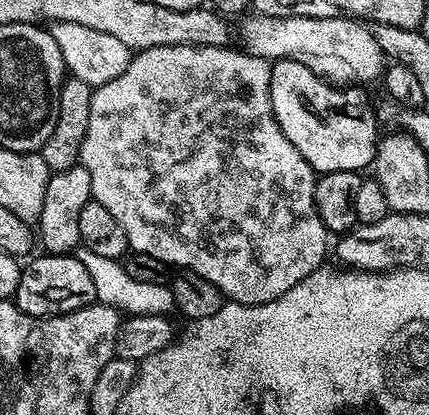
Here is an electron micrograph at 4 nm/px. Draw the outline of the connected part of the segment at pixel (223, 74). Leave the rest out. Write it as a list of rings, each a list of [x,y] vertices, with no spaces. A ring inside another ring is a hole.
[[[166,45],[165,47],[138,50],[132,56],[129,67],[125,67],[125,71],[121,71],[121,75],[117,75],[117,79],[109,79],[109,83],[94,86],[95,94],[93,95],[93,103],[89,103],[89,131],[85,131],[85,143],[81,143],[79,164],[85,167],[85,171],[89,171],[92,198],[97,203],[101,203],[101,207],[108,209],[113,215],[113,219],[117,219],[117,223],[121,223],[121,227],[125,231],[125,239],[127,240],[128,246],[134,252],[136,249],[137,252],[144,253],[145,256],[152,257],[155,261],[164,261],[167,265],[176,265],[176,270],[196,273],[197,275],[201,275],[201,279],[209,279],[209,283],[213,283],[213,287],[220,289],[224,298],[230,299],[232,302],[240,305],[264,305],[270,301],[277,300],[281,295],[285,295],[285,291],[297,287],[297,283],[301,283],[301,279],[305,279],[313,271],[320,269],[324,262],[326,262],[323,260],[326,259],[327,253],[329,257],[329,241],[327,245],[329,234],[325,223],[321,223],[321,215],[317,215],[317,207],[315,206],[315,182],[317,180],[317,174],[312,169],[311,164],[301,155],[301,151],[297,151],[297,147],[293,147],[293,143],[289,143],[289,139],[285,139],[285,135],[275,118],[273,103],[271,102],[272,62],[268,61],[266,57],[255,57],[242,48],[239,48],[240,50],[231,48],[222,45]]]

